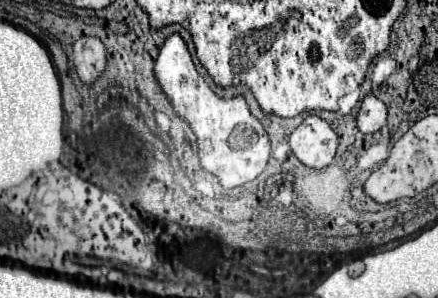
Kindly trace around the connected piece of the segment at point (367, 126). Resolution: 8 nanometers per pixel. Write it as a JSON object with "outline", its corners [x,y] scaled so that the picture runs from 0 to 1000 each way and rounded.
{"outline":[[[840,315],[826,349],[822,349],[822,376],[813,389],[817,430],[831,450],[845,443],[863,443],[877,416],[881,416],[881,356],[872,336],[863,336],[854,315]]]}

